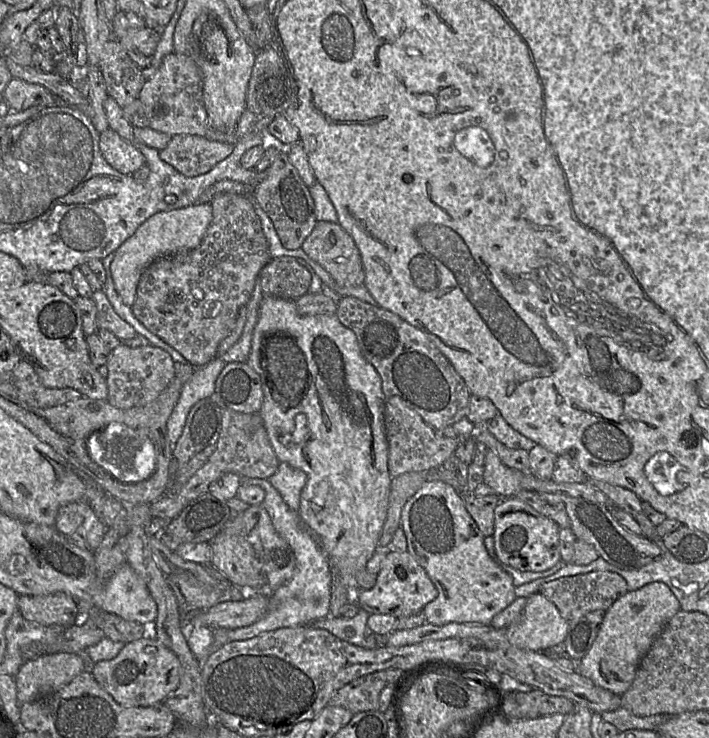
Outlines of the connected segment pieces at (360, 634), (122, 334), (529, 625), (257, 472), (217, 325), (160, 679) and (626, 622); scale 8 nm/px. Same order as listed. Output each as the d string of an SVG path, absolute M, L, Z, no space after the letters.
M361 608L357 615L351 619L329 615L307 626L327 630L341 640L358 647L367 648L365 647L365 632L369 629L367 626L369 616L370 614Z
M102 289L94 290L91 299L97 308L97 329L110 331L121 341L132 339L137 335L135 329L116 313Z
M536 593L527 597L527 602L519 619L507 628L494 628L481 623L448 623L441 626L425 623L416 628L393 631L387 635L387 646L402 647L425 641L449 638L477 638L483 641L507 641L509 644L520 649L543 652L564 641L568 632L568 626L569 622L561 616L555 604L544 595Z
M222 408L222 429L214 453L184 485L172 494L190 501L208 493L209 485L225 474L234 473L241 477L267 479L277 471L279 464L280 460L259 413L241 413Z
M217 194L210 202L212 221L198 247L161 257L141 274L136 299L131 306L135 317L153 334L178 351L195 368L217 357L219 344L232 331L240 310L249 302L262 268L271 260L269 244L249 196Z
M144 636L125 644L113 659L96 662L91 670L85 671L90 671L97 683L120 705L124 707L149 707L162 703L176 690L180 678L180 662L177 656L157 639Z
M651 582L628 591L606 610L598 635L588 653L576 664L576 671L596 685L622 695L632 685L637 668L655 638L679 610L677 597L663 582Z

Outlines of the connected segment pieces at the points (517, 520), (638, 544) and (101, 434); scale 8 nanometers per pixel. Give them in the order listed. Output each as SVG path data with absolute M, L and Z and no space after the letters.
M516 496L501 499L494 511L494 532L484 538L489 555L500 565L520 571L545 571L561 560L560 526Z
M548 493L544 498L552 504L563 503L570 519L570 529L576 540L593 546L600 558L619 569L637 569L658 557L663 551L659 541L654 542L644 535L632 533L623 527L614 517L612 509L602 503L561 493L554 493L554 495Z
M112 422L96 434L98 438L90 444L92 459L114 479L124 484L132 484L150 477L154 469L154 446L141 427L131 428L123 423Z

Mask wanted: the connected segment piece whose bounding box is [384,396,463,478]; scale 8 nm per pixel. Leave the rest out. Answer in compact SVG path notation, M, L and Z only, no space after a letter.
M399 396L386 398L384 426L389 445L388 470L392 478L408 472L426 472L441 467L463 439L460 436L455 438L439 436L436 430L426 424Z

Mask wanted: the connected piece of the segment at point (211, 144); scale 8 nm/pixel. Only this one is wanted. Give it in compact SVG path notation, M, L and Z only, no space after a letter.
M176 135L159 151L159 157L186 177L208 173L234 150L233 144L198 135Z

